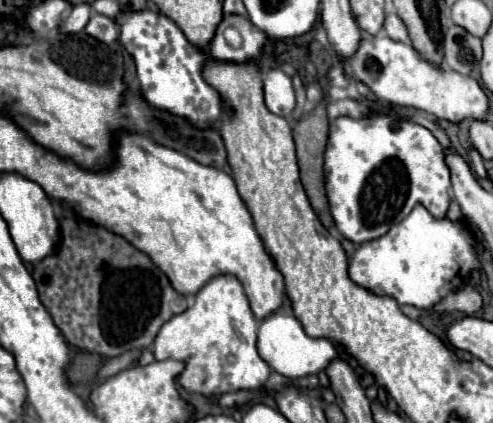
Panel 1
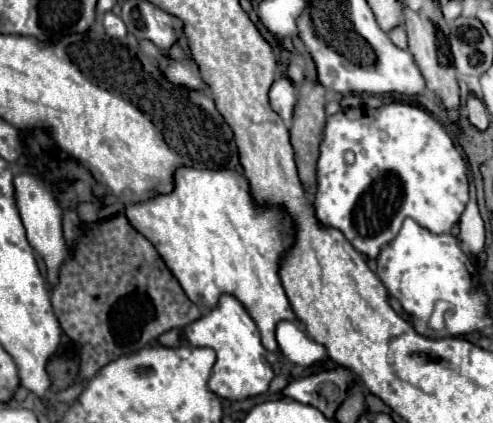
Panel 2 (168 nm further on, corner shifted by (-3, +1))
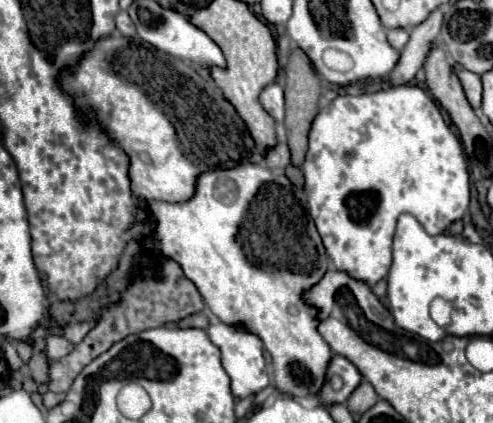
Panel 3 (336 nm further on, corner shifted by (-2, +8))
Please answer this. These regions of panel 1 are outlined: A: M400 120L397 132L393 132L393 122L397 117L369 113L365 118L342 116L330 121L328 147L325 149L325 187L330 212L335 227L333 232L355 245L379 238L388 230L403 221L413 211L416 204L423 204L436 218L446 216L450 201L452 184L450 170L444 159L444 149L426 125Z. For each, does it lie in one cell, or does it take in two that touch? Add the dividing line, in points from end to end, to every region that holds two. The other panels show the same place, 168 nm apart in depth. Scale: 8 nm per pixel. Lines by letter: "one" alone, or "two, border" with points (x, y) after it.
A: one

